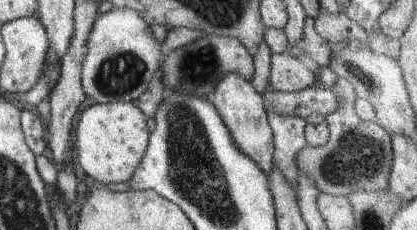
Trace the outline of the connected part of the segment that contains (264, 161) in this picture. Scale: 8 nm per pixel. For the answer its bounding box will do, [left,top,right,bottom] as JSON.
[207,74,275,176]

